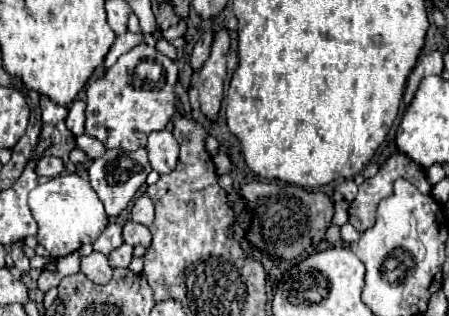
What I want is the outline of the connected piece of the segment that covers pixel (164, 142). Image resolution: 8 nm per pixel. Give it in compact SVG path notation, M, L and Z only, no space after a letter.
M160 130L148 136L148 160L158 174L168 174L178 162L178 142L168 130Z

